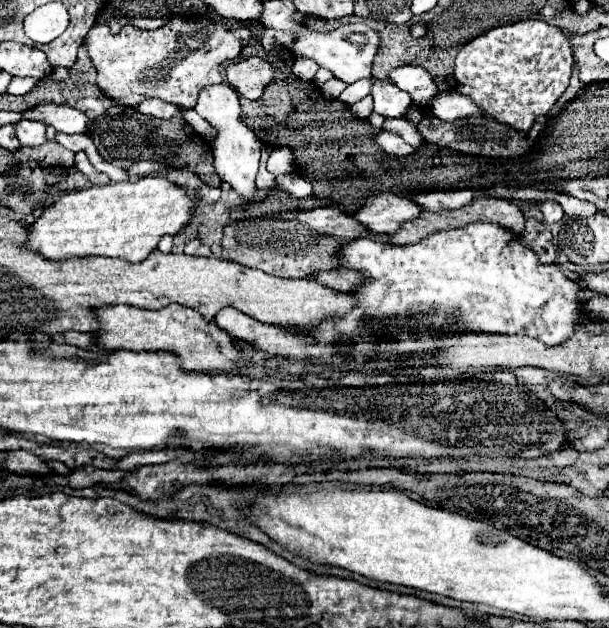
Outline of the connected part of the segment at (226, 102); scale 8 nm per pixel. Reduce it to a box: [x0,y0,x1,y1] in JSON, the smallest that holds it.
[194,84,270,202]

